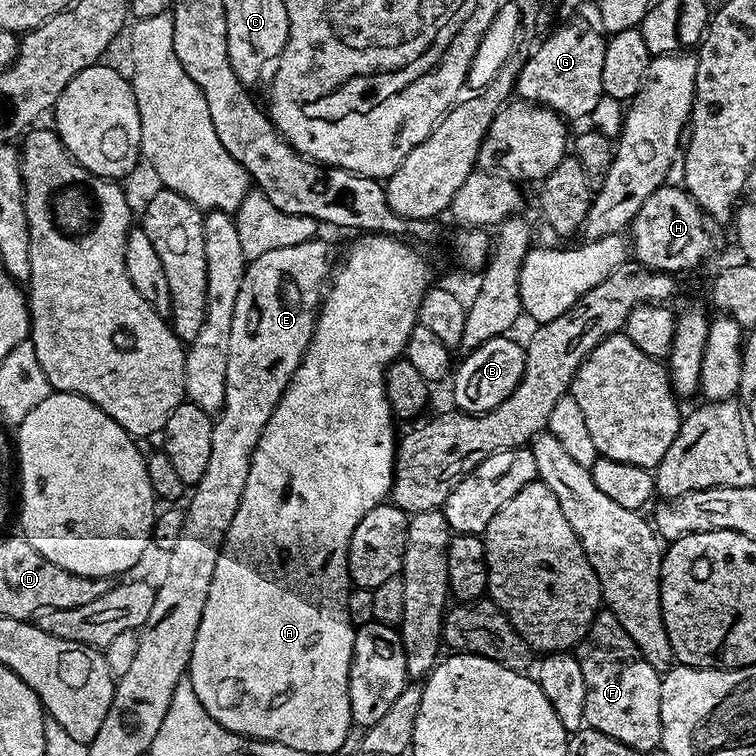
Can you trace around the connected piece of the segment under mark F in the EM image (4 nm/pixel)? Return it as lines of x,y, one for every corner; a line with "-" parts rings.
597,612
574,655
586,678
585,725
641,754
657,751
662,734
662,676
642,658
642,650
634,646
634,638
622,630
622,622
612,612

